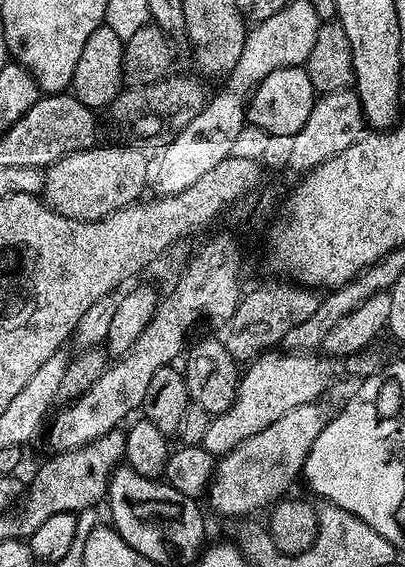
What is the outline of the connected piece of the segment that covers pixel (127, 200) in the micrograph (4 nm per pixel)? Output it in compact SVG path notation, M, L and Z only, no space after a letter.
M128 143L120 144L124 145L80 149L77 153L67 153L58 159L58 163L49 165L44 173L44 204L58 215L75 221L101 221L114 211L137 204L145 196L144 188L150 185L148 157L144 154L147 152Z

